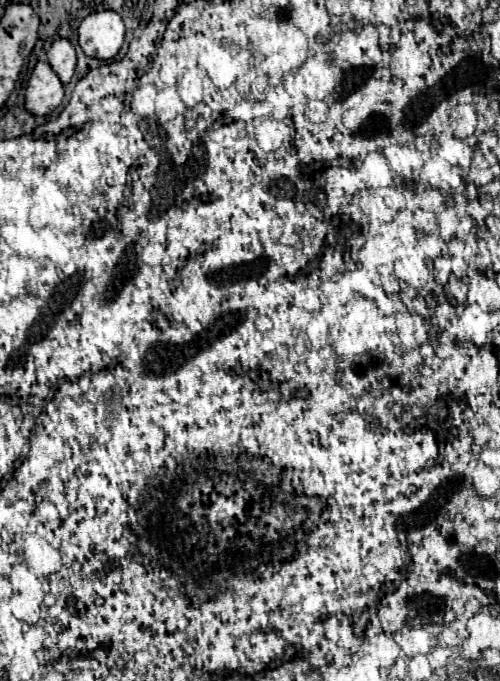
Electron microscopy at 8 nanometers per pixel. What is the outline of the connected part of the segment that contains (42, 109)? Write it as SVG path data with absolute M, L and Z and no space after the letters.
M38 61L26 87L26 109L34 115L52 113L64 97L64 85L46 61Z

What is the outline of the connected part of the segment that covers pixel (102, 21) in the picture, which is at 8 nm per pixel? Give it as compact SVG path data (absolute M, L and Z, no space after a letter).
M116 11L90 13L78 27L78 43L86 55L112 59L124 43L124 21Z

